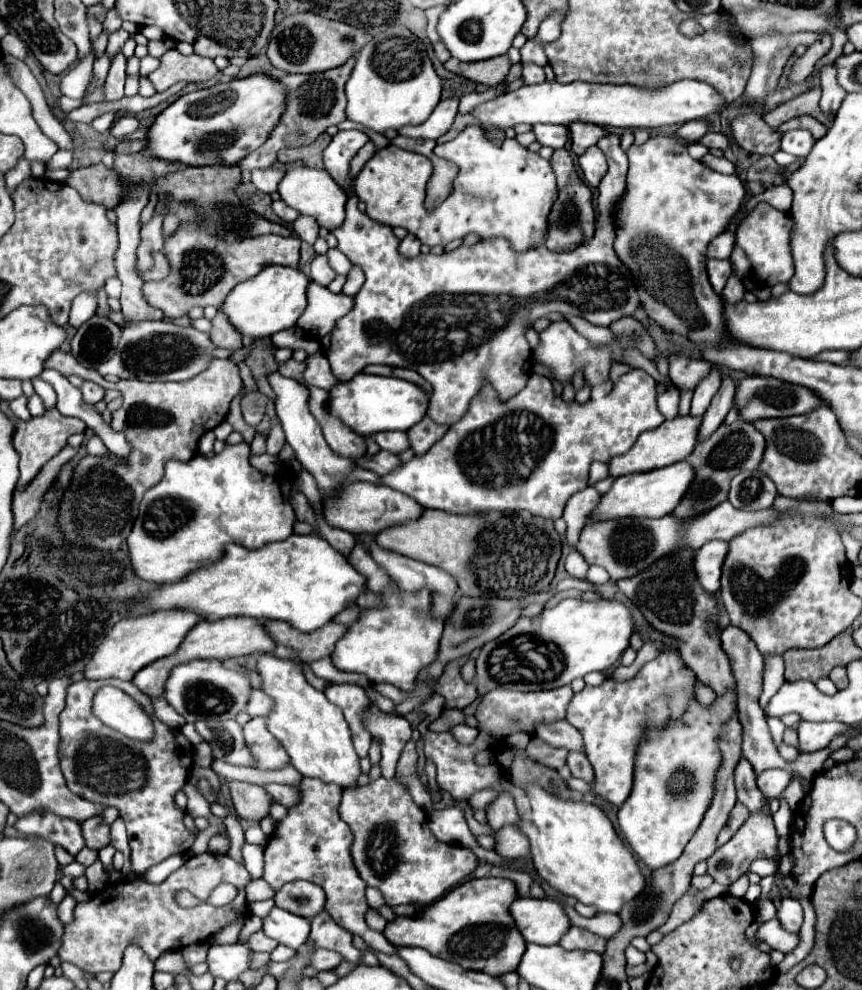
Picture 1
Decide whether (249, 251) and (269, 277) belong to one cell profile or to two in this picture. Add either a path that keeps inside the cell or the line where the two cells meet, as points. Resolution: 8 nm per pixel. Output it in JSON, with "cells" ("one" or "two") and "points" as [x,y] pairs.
{"cells":"two","points":[[222,311],[228,294],[238,284],[250,278],[255,278],[264,268],[271,265],[291,266],[292,268],[300,267]]}

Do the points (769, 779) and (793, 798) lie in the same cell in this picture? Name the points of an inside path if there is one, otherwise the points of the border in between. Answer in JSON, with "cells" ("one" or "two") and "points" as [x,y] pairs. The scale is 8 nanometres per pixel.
{"cells":"two","points":[[781,798],[781,795],[784,793],[784,790],[788,787],[788,784],[791,782],[792,776],[794,775]]}

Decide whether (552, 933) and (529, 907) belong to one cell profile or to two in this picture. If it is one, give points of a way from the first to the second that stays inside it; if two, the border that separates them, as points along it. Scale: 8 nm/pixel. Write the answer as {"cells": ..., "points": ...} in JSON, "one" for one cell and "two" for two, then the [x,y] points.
{"cells":"one","points":[[539,923]]}

